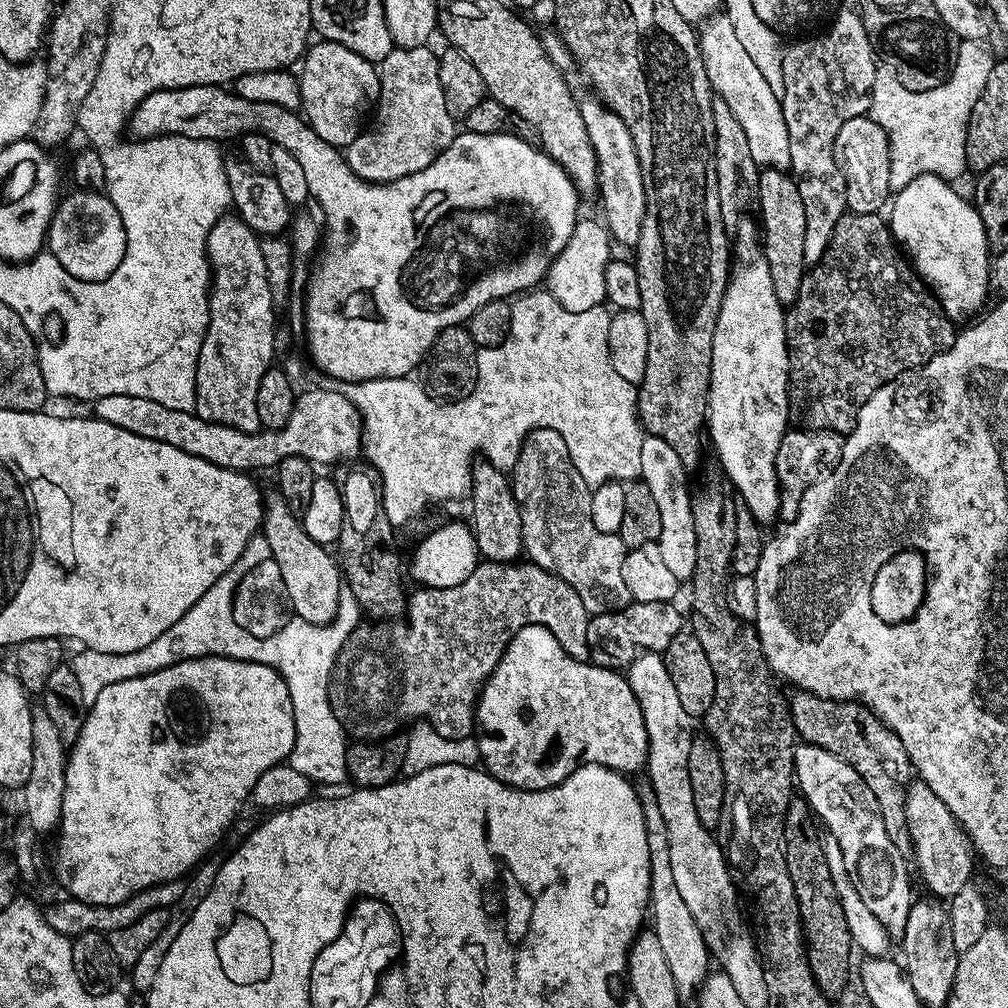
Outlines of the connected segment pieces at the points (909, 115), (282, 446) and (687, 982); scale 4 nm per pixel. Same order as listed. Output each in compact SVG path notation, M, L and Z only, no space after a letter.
M960 40L956 49L955 64L950 75L930 90L915 92L909 88L892 90L889 96L872 96L870 115L888 135L888 157L890 157L889 189L899 190L919 176L937 176L956 182L968 168L966 150L959 139L963 138L970 122L970 110L990 78L994 56L984 49L983 43Z
M324 388L302 391L295 397L290 418L280 429L243 432L232 426L222 426L203 420L195 412L169 410L150 398L134 398L134 394L106 394L94 401L95 419L110 422L110 426L122 426L138 438L154 438L154 442L166 442L166 446L178 446L194 458L214 462L214 466L232 468L235 472L251 473L252 468L275 469L281 460L291 456L306 458L314 466L340 464L352 460L362 452L364 429L360 411L344 397L343 391L327 392Z
M647 782L637 783L635 789L644 811L644 825L648 827L650 894L647 911L650 913L650 931L658 938L658 943L662 946L662 954L666 954L666 963L670 966L670 974L674 974L676 988L682 994L688 994L688 991L692 987L693 991L706 975L704 931L694 922L694 914L690 914L690 909L686 907L686 902L674 882L674 874L670 870L670 846L666 842L666 824L662 822L662 813L658 811L654 790Z

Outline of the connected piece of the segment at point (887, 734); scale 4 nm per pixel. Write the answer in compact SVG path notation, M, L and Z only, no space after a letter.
M797 691L795 695L796 697L790 700L790 715L792 725L796 728L797 737L803 743L818 746L822 750L842 758L850 766L854 766L854 770L862 778L862 782L866 782L870 794L874 794L876 809L880 811L880 817L886 826L886 834L890 834L894 846L898 846L900 852L907 853L910 843L904 803L907 798L907 787L914 776L914 769L898 736L891 732L887 726L881 724L880 719L873 714L872 709L865 708L859 702L827 700L821 696L801 691Z

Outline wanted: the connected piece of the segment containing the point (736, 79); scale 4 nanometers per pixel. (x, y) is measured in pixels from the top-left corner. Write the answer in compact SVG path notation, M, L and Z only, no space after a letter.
M727 14L709 16L699 25L698 43L702 62L706 70L708 86L716 94L728 94L739 84L744 84L748 92L752 92L752 113L738 115L738 123L746 134L746 143L750 145L750 155L761 169L790 169L790 136L786 134L786 118L782 114L780 96L762 78L758 66L754 66L754 58L746 54L742 42L738 42L738 34L734 34L734 26Z

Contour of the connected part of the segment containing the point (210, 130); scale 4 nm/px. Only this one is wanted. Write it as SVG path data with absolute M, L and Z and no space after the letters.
M195 84L185 88L163 88L157 92L151 92L133 110L130 117L130 132L137 140L149 140L155 136L185 136L213 142L225 142L224 140L232 140L235 136L243 138L249 132L259 132L267 140L272 141L275 147L285 148L290 150L290 154L294 154L298 166L302 166L306 174L308 195L313 201L317 200L320 203L318 212L322 217L322 247L319 249L318 259L315 261L314 271L311 273L311 280L307 287L302 336L304 340L308 339L308 352L312 355L317 370L333 376L336 380L344 380L343 382L407 377L415 373L419 369L421 360L430 350L434 338L438 338L442 330L455 324L463 325L486 302L512 298L517 294L535 289L539 285L536 283L539 280L541 283L547 277L552 260L567 246L570 234L574 234L576 229L578 193L572 184L572 179L566 174L566 170L562 170L562 166L553 162L535 143L523 140L511 131L494 134L461 131L452 140L452 145L445 152L440 152L438 158L430 162L430 166L426 166L426 170L418 170L406 178L391 180L388 184L371 184L369 180L358 178L358 174L350 170L347 155L330 142L318 138L318 134L314 134L314 130L303 115L284 109L274 101L247 101L246 98L236 95L235 91L219 84Z

